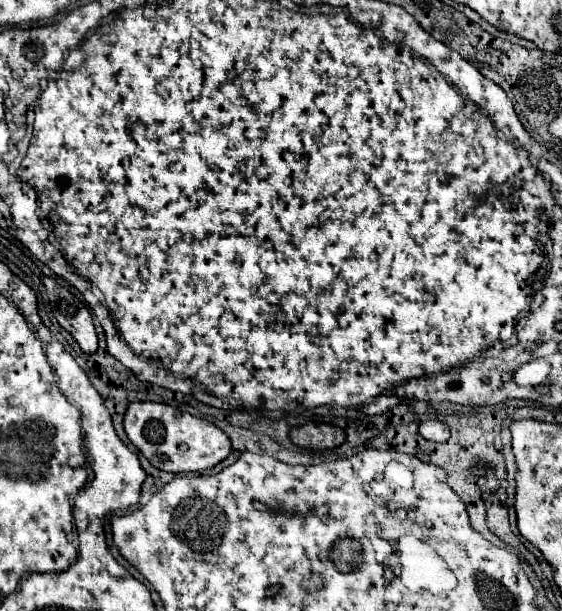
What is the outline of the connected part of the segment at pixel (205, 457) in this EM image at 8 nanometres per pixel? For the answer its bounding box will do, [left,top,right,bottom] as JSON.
[124,403,232,471]

